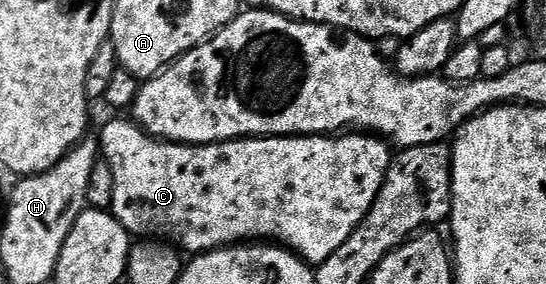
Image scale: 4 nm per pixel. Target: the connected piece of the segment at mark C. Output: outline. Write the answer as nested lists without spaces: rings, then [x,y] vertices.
[[[127,118],[109,121],[97,139],[102,159],[113,170],[110,211],[132,237],[165,240],[184,253],[191,252],[187,254],[244,242],[278,242],[312,266],[323,264],[357,230],[373,206],[393,159],[392,145],[375,134],[260,136],[219,144],[176,144],[150,136],[134,119]]]

